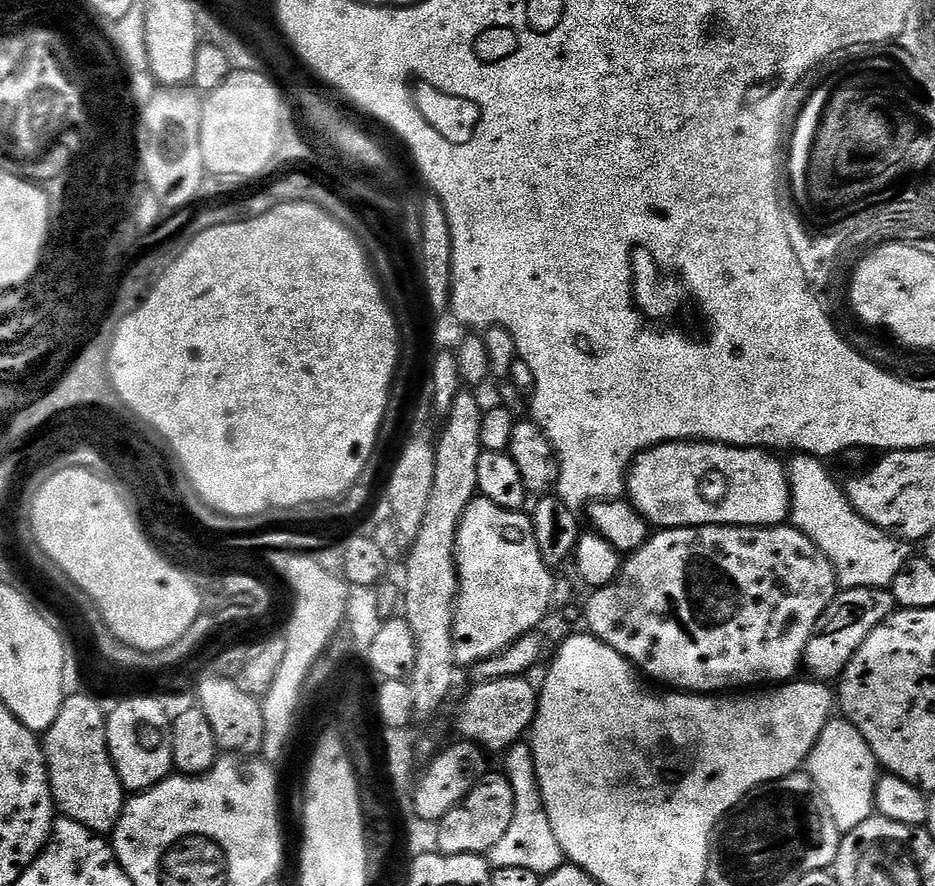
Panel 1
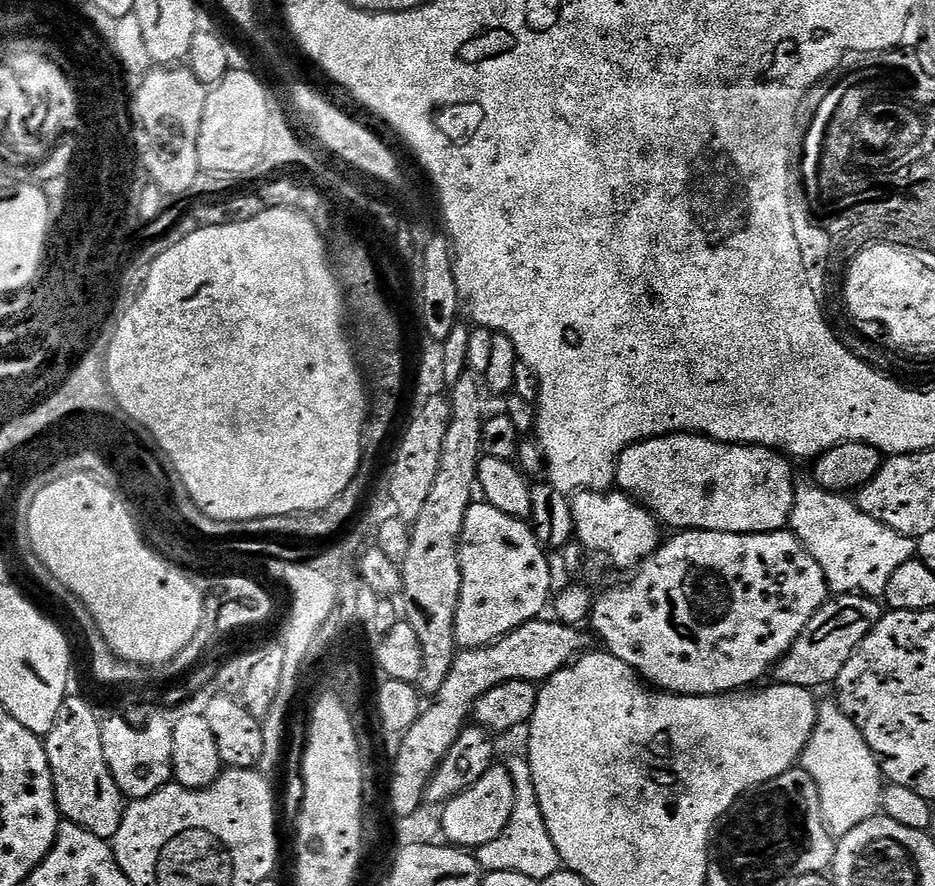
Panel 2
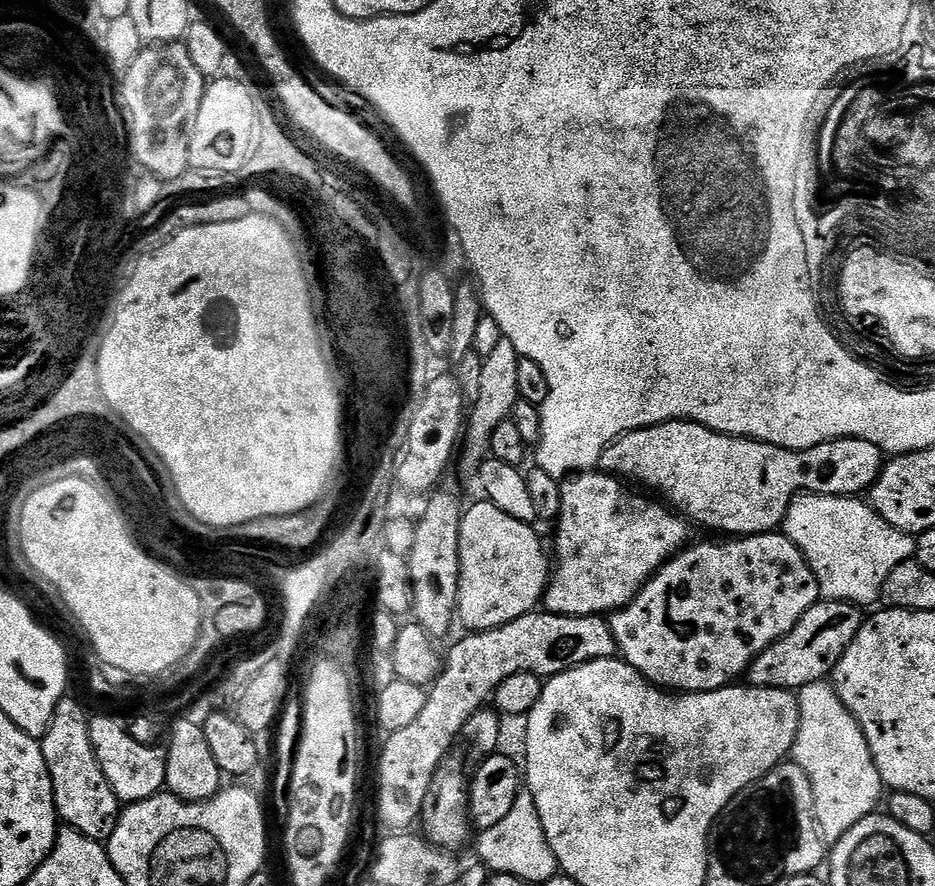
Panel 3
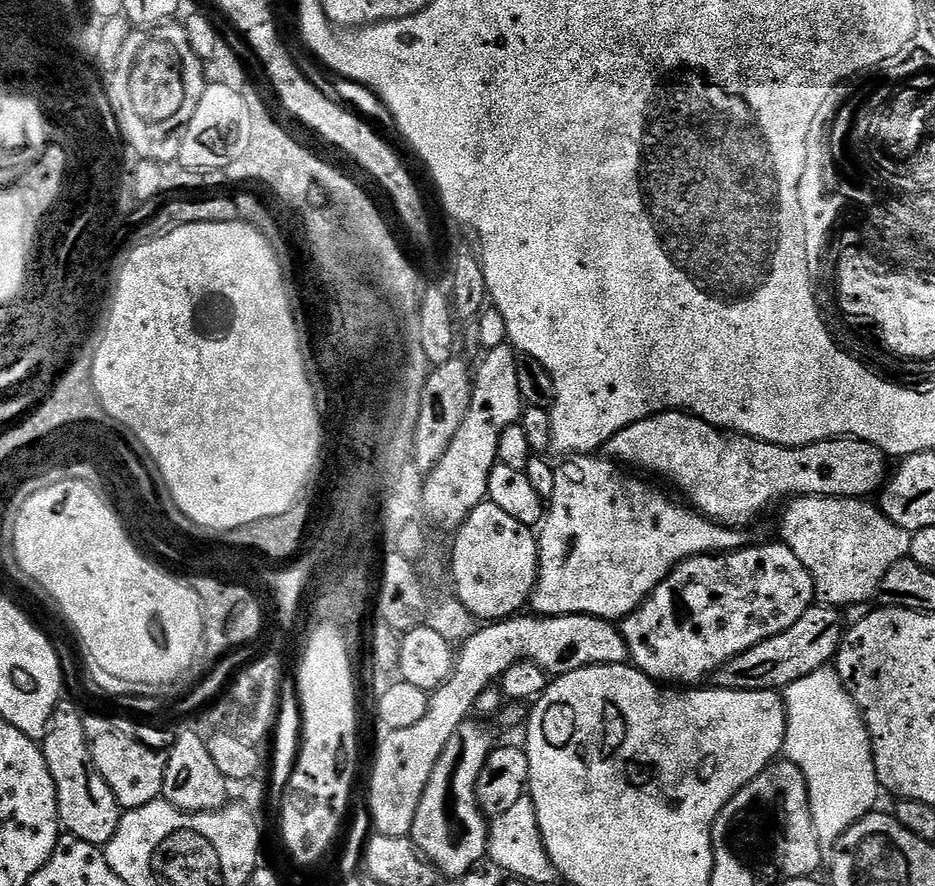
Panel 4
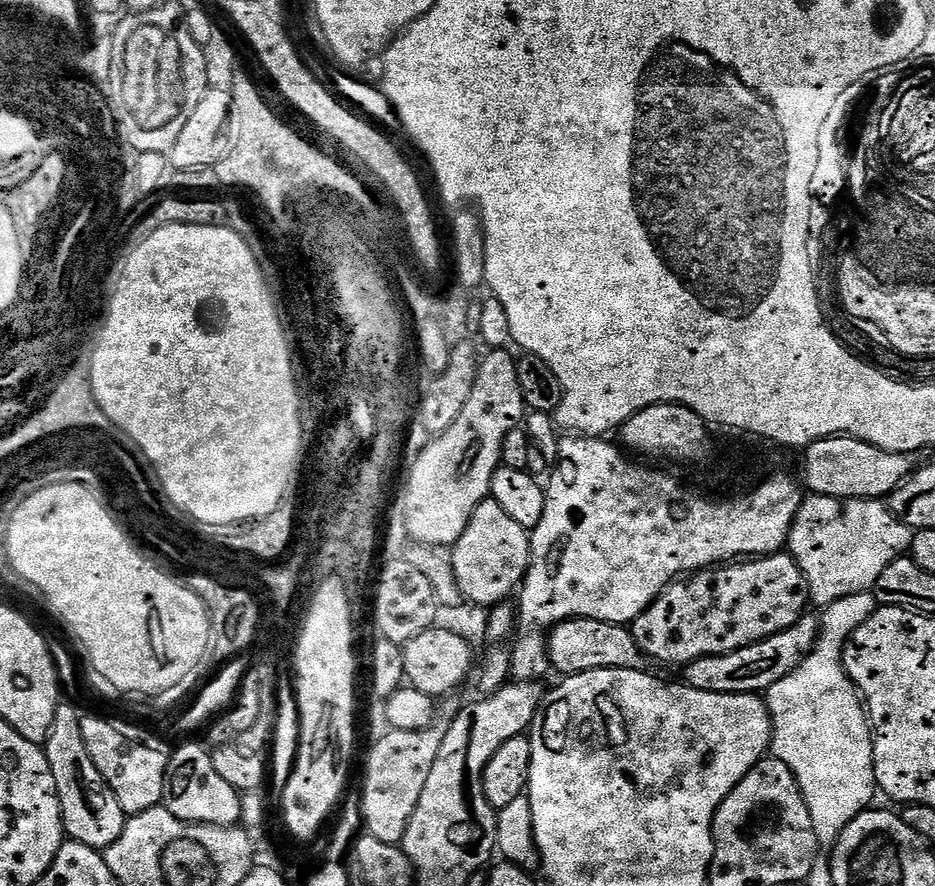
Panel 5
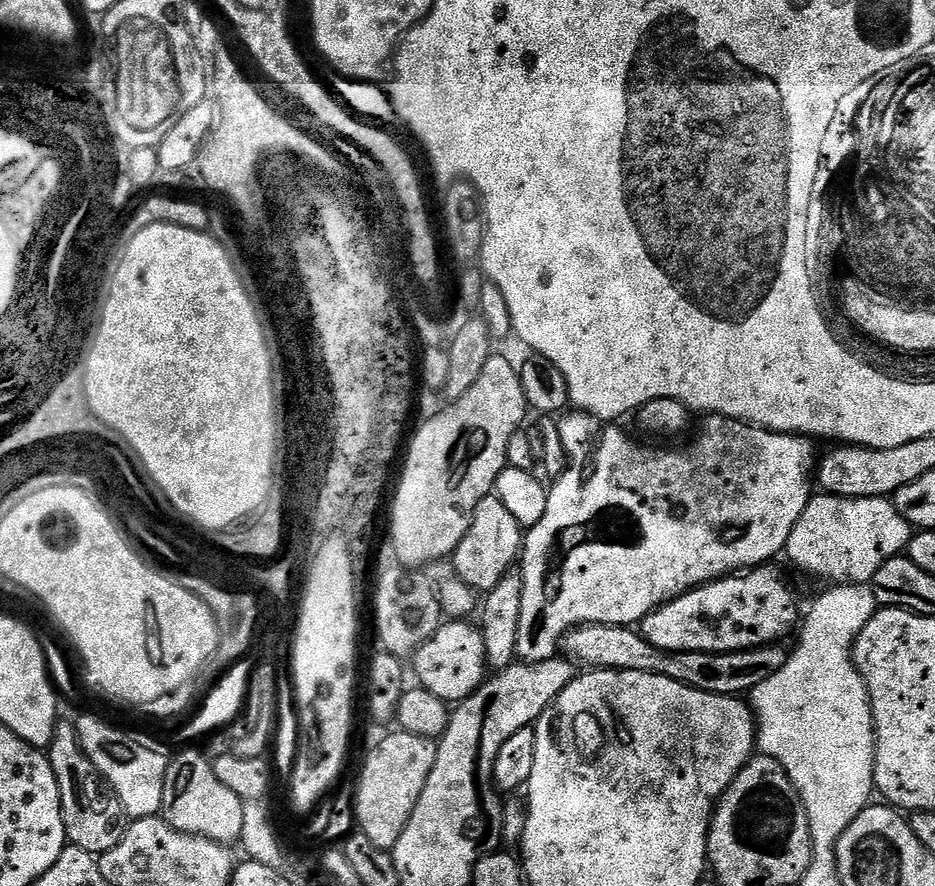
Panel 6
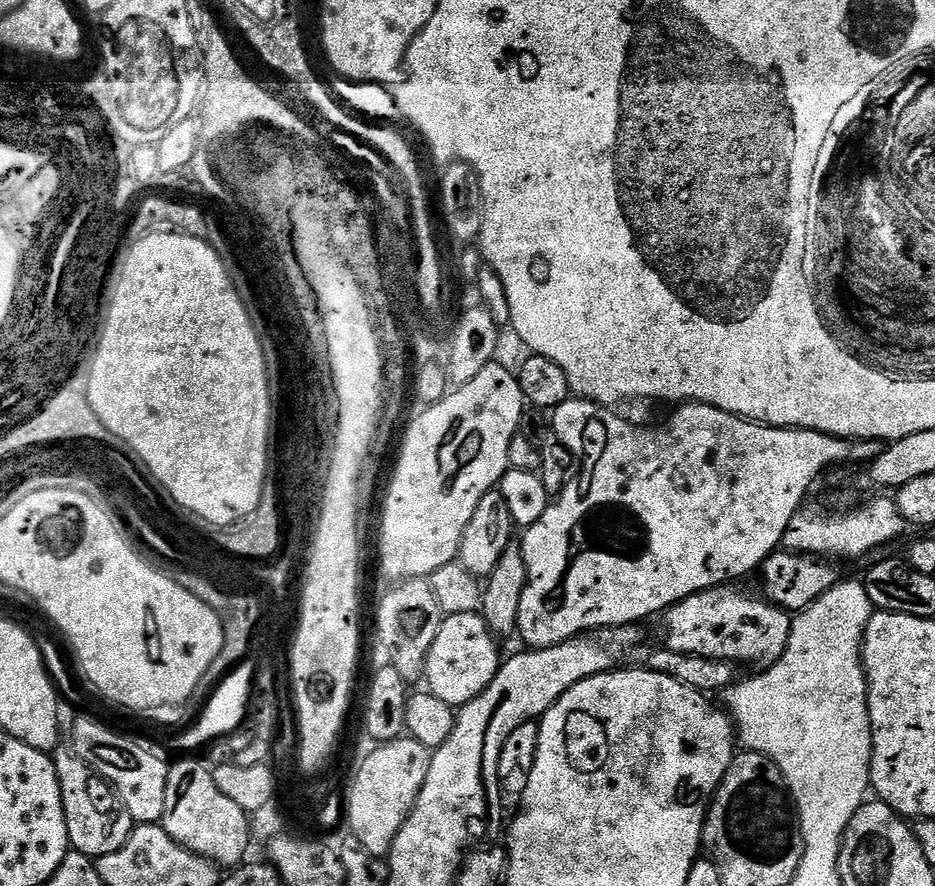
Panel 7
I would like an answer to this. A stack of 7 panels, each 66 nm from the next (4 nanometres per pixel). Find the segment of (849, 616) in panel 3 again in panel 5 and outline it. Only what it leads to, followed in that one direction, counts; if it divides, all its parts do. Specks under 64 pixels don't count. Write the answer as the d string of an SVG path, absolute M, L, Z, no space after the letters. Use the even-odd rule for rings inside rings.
M805 614L794 626L790 626L762 642L754 642L750 646L726 654L703 656L695 660L693 664L683 665L684 676L682 676L682 680L689 688L706 690L710 694L764 694L767 693L770 686L774 686L774 682L782 682L782 678L791 674L811 654L812 647L816 645L819 636L820 620L817 617L812 617L811 614Z

